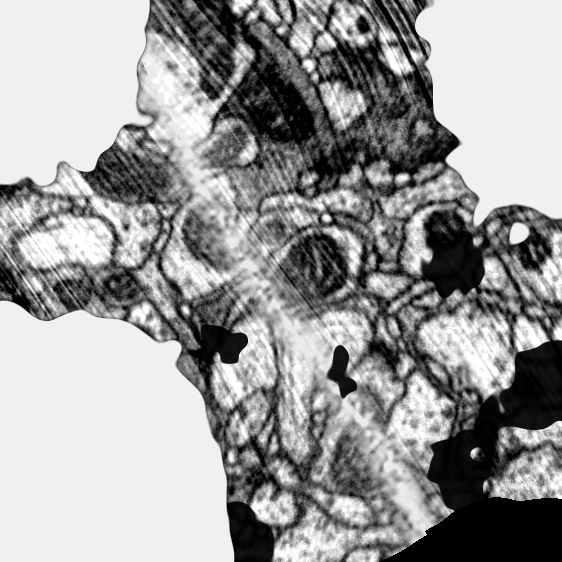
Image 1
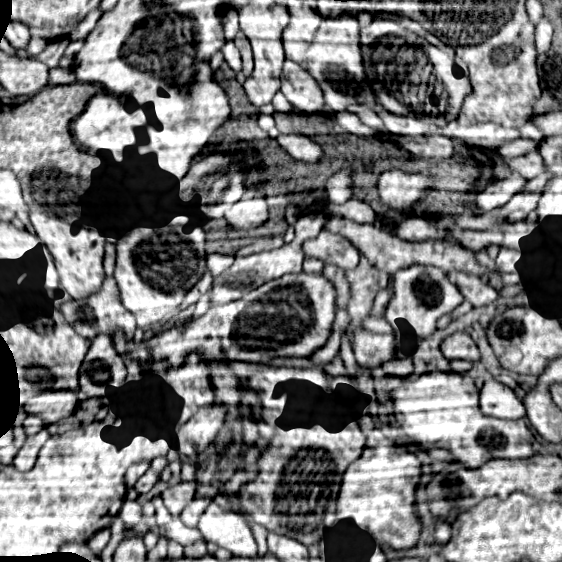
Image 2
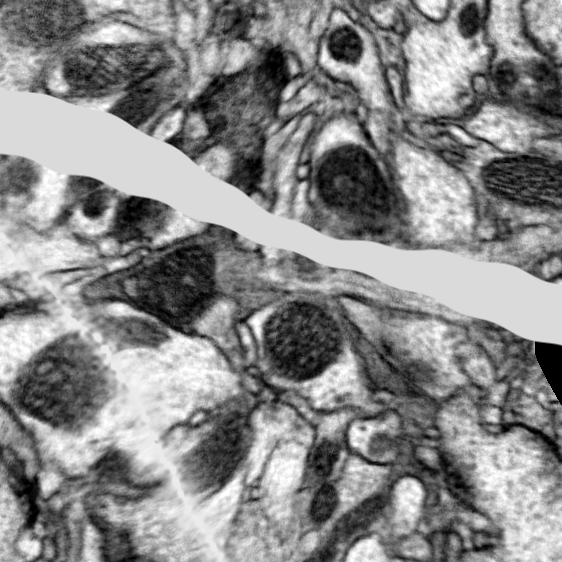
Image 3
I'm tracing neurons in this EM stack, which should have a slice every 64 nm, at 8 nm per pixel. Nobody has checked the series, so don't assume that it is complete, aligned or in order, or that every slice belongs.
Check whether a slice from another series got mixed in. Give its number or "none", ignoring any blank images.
none

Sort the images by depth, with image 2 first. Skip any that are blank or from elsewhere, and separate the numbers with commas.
2, 1, 3

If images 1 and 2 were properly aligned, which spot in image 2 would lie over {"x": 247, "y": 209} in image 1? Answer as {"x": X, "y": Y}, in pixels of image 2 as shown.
{"x": 223, "y": 258}

